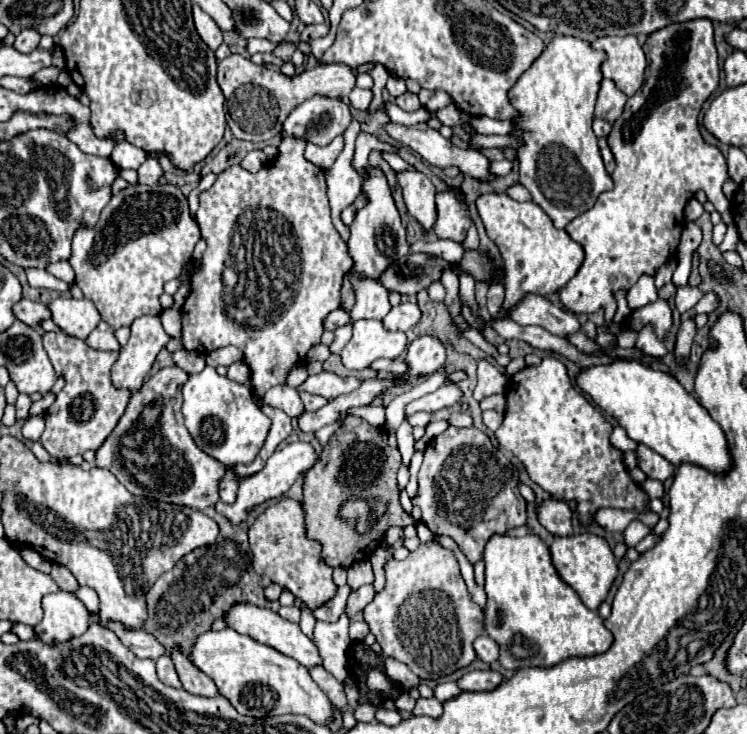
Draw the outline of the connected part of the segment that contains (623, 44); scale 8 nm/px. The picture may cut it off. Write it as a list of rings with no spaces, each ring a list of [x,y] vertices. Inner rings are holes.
[[[606,36],[594,40],[592,48],[606,52],[602,64],[604,78],[614,80],[626,96],[634,96],[644,82],[646,70],[646,56],[636,36]]]

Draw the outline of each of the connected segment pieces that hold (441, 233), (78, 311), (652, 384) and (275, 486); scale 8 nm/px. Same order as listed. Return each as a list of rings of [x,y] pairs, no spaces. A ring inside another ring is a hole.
[[[446,190],[446,192],[436,194],[436,212],[438,212],[436,224],[434,224],[436,238],[448,238],[462,244],[472,224],[468,218],[466,204],[460,204],[454,192]]]
[[[58,296],[48,304],[48,308],[52,312],[54,324],[64,334],[80,340],[84,340],[100,322],[100,314],[96,306],[86,298],[76,300],[70,296]]]
[[[616,358],[610,364],[580,368],[576,384],[590,394],[606,414],[616,418],[634,442],[646,444],[668,462],[692,462],[716,474],[724,474],[730,468],[730,454],[722,428],[670,374],[638,358]]]
[[[294,442],[294,444],[288,444],[288,446],[282,448],[282,450],[276,450],[276,452],[266,460],[266,464],[264,464],[264,468],[262,468],[260,472],[256,472],[256,474],[252,474],[252,476],[244,476],[244,478],[240,480],[240,488],[238,488],[236,502],[232,502],[232,504],[222,504],[222,502],[218,502],[218,504],[216,504],[216,512],[220,512],[222,516],[226,516],[232,524],[242,524],[242,522],[248,518],[248,510],[250,510],[250,508],[254,508],[254,506],[258,506],[258,504],[264,504],[264,502],[268,502],[268,500],[272,500],[272,498],[282,498],[282,496],[288,492],[288,488],[296,482],[296,478],[302,476],[304,470],[308,470],[308,468],[314,466],[316,458],[318,458],[318,456],[316,456],[314,448],[312,448],[310,444],[306,444],[306,442]]]

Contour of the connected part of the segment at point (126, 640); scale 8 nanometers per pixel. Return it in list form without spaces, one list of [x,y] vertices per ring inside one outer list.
[[[108,624],[108,630],[112,630],[120,638],[120,642],[126,648],[130,648],[138,658],[152,658],[152,660],[156,660],[162,654],[166,654],[162,644],[154,636],[146,634],[144,630],[120,628],[120,624]]]

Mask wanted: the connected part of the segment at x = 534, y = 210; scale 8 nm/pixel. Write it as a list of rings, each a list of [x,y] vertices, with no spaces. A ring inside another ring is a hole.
[[[490,192],[476,198],[476,210],[484,222],[490,240],[498,246],[502,256],[506,286],[504,312],[528,292],[540,296],[558,292],[578,272],[584,260],[582,246],[574,242],[566,234],[566,230],[556,230],[550,216],[532,200],[516,202],[508,194]]]

